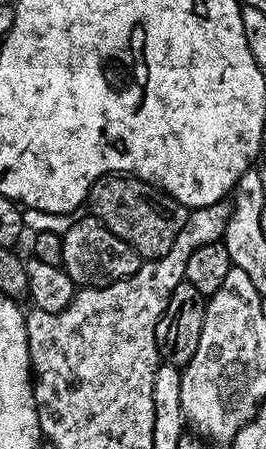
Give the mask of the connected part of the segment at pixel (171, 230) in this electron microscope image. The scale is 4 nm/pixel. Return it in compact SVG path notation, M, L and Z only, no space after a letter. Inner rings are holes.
M108 174L93 182L89 193L89 212L95 219L117 234L143 260L155 260L161 254L169 254L169 246L187 221L188 209L161 189L146 184L130 174Z

